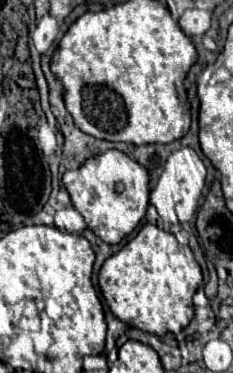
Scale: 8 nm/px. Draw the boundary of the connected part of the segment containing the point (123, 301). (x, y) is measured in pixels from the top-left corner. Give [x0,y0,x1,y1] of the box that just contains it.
[99,224,203,336]

